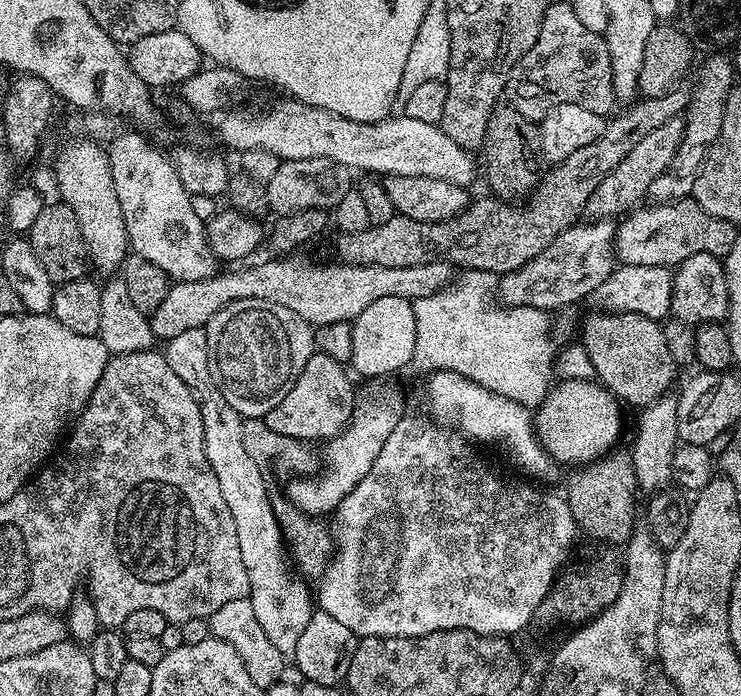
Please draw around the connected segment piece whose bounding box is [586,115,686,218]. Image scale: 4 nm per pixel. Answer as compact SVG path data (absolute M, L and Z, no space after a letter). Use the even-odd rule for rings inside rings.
M679 115L658 126L658 130L646 134L646 138L642 138L642 142L638 142L638 146L630 150L630 154L626 154L626 158L622 158L622 162L618 162L618 166L614 166L614 170L606 174L606 178L602 178L598 190L594 190L594 194L588 199L587 215L592 218L620 218L637 207L643 201L640 199L648 196L654 178L668 169L677 155L685 127L685 117Z

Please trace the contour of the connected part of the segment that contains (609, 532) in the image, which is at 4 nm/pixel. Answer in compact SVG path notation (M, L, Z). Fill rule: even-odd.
M613 450L606 456L601 456L598 460L593 460L591 464L581 467L568 480L568 492L566 499L570 506L570 514L574 514L574 522L581 533L594 536L606 546L624 546L633 532L637 531L636 524L636 475L632 469L632 458L627 451Z

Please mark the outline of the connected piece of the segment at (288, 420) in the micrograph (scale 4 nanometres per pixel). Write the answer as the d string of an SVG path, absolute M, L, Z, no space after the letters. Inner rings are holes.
M313 351L306 366L302 366L302 374L298 374L294 386L290 386L286 398L282 398L282 402L268 412L266 419L270 430L305 442L327 442L338 436L352 420L352 411L358 403L351 379L353 377L343 363L322 351Z

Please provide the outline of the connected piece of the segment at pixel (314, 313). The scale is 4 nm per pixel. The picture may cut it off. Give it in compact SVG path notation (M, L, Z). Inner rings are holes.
M272 258L257 268L240 266L237 272L224 272L210 280L176 282L162 300L162 306L150 313L152 330L157 341L167 342L186 330L204 328L230 302L246 298L262 298L278 302L286 310L294 310L306 323L319 326L330 323L349 323L356 319L370 302L378 298L406 298L416 301L426 298L451 283L451 265L423 263L420 266L374 266L373 264L319 264L316 260Z

